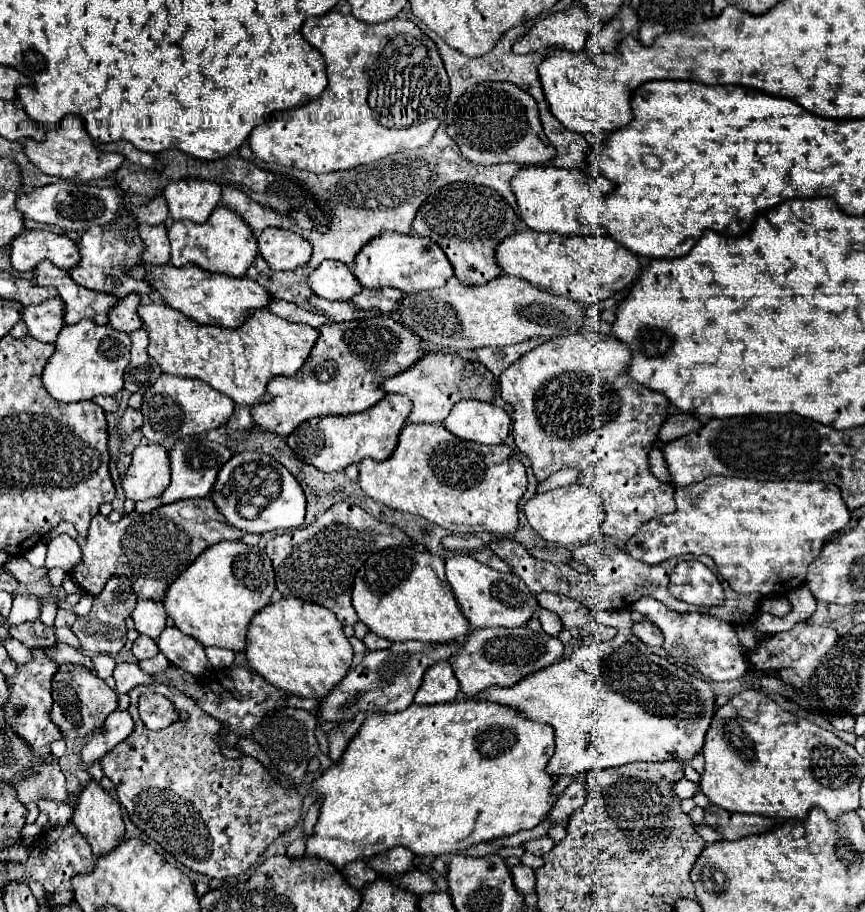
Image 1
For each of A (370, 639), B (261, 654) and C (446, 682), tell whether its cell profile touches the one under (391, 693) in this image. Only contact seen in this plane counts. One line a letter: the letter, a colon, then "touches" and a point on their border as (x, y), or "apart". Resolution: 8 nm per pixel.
A: touches (380, 649)
B: touches (337, 684)
C: touches (423, 676)

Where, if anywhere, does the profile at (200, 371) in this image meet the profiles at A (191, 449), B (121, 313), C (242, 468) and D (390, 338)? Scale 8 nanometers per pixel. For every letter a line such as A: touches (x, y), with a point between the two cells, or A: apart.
A: apart
B: touches (138, 314)
C: apart
D: touches (286, 375)

